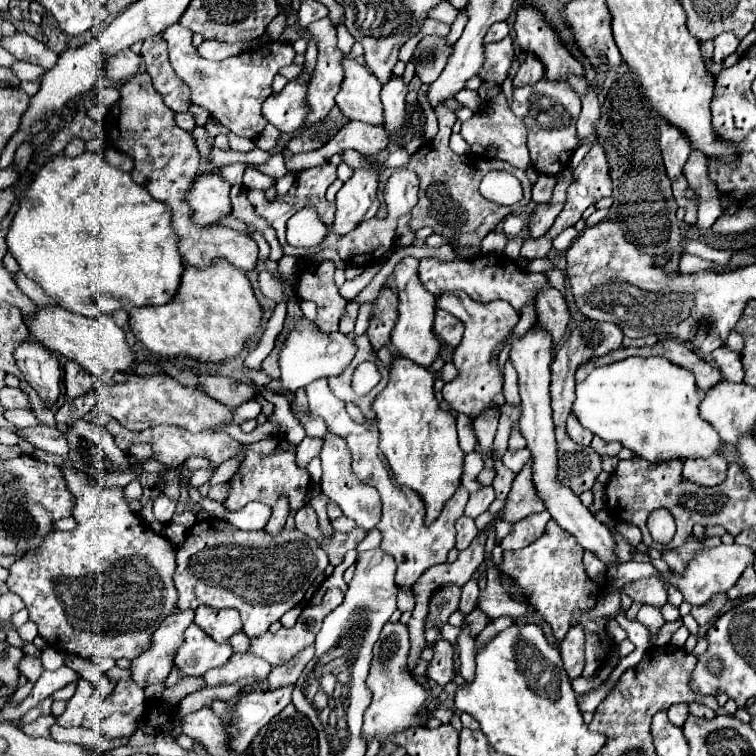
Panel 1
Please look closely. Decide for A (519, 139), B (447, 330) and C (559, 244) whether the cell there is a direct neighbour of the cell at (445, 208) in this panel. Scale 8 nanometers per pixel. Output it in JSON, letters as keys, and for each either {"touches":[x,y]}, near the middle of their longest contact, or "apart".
{"A":{"touches":[510,164]},"B":"apart","C":"apart"}

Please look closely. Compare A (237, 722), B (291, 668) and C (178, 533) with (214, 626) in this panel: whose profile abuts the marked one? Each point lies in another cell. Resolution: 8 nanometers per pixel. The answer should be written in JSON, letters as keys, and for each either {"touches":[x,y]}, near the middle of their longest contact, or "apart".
{"A":"apart","B":"apart","C":"apart"}

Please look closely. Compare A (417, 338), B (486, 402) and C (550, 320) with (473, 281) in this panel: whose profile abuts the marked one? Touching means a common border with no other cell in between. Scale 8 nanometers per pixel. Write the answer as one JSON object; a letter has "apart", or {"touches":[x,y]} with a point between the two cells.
{"A":{"touches":[421,283]},"B":{"touches":[481,301]},"C":{"touches":[538,292]}}

